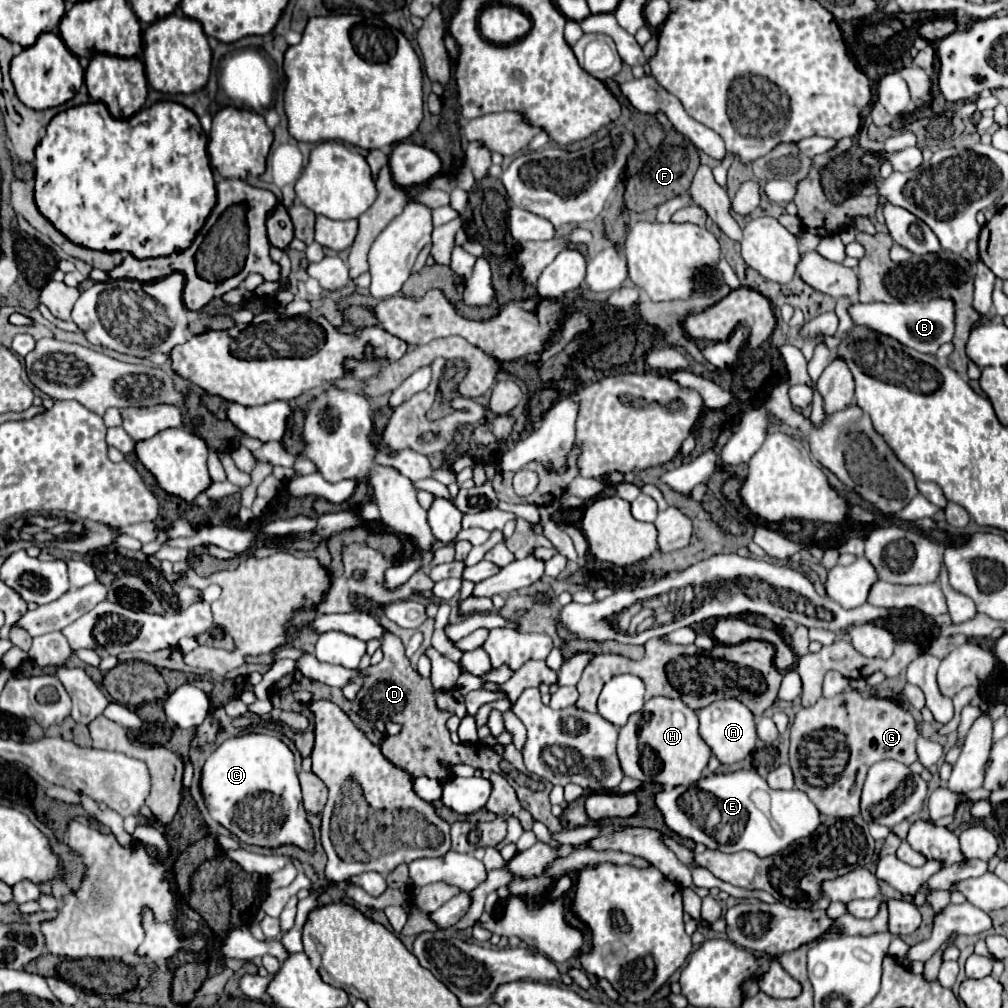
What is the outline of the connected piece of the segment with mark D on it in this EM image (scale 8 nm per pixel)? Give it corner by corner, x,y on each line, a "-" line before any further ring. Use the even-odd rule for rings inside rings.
386,633
382,637
384,659
378,665
370,665
362,671
362,687
352,701
352,709
360,717
376,717
384,721
394,721
402,725
402,733
396,737
388,737
382,745
382,753
400,769
408,771
412,777
432,777
444,781
448,777
448,767
466,763
474,769
500,771
500,755
492,747
484,745
454,745
450,741
450,731
446,729
446,721
454,715
450,711
442,711
436,705
436,691
430,685
430,679
424,679
406,657
406,649
394,633

